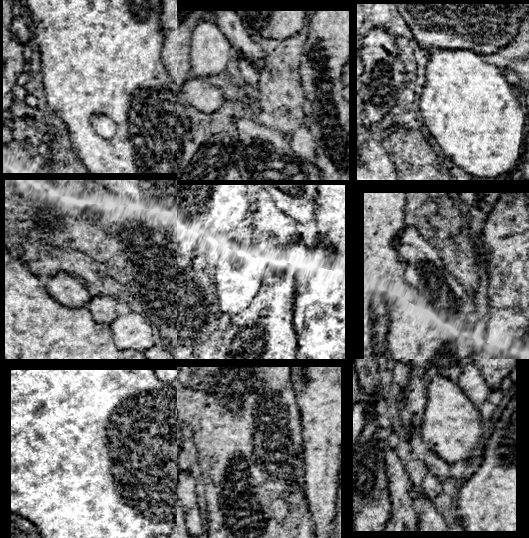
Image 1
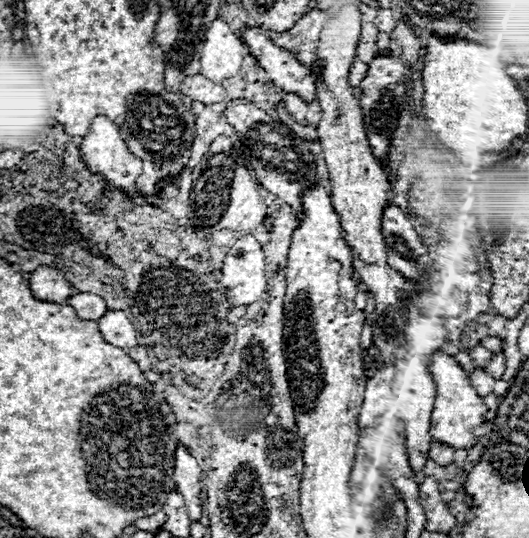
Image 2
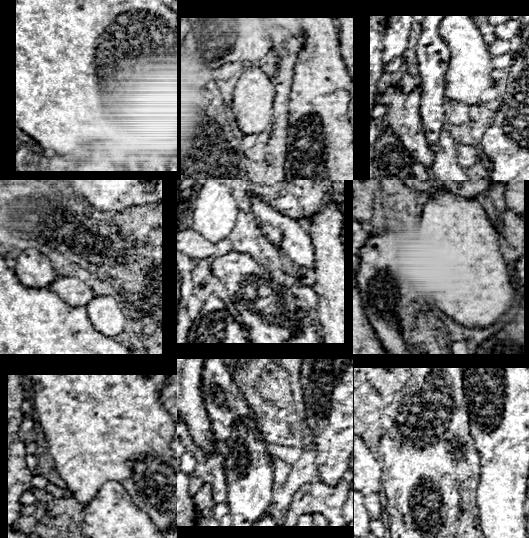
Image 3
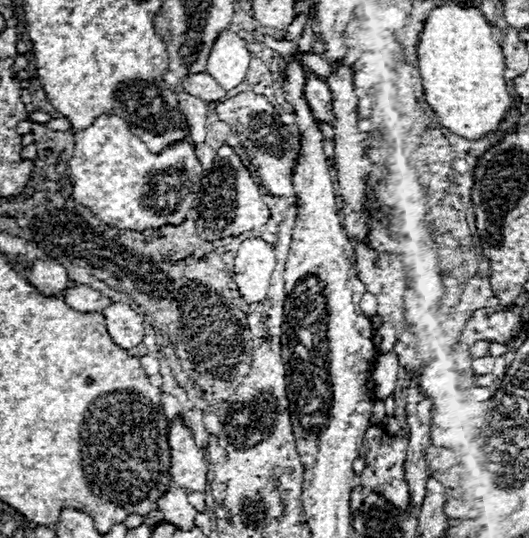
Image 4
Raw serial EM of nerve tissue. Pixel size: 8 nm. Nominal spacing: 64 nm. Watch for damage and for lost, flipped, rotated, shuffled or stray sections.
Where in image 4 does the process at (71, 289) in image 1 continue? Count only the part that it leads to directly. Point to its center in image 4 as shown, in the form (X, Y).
(49, 277)

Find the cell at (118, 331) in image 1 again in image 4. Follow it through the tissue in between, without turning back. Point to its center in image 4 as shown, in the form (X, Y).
(126, 329)

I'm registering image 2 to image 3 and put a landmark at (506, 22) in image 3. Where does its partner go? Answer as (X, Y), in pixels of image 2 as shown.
(491, 359)

